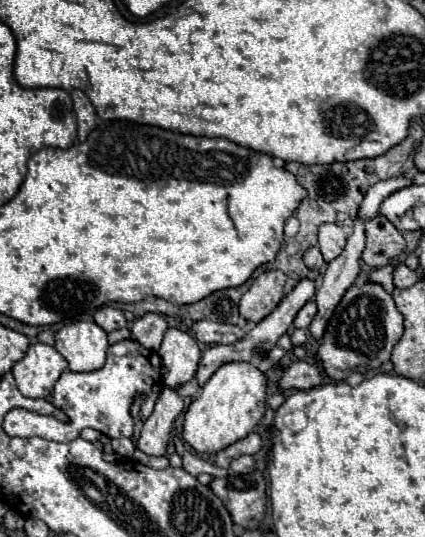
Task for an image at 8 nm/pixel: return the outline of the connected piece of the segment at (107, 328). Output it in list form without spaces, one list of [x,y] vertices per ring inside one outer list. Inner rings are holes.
[[[103,305],[102,308],[98,308],[96,314],[94,314],[94,322],[104,332],[112,332],[112,330],[118,330],[118,328],[126,328],[126,318],[124,318],[122,310],[112,305]]]

